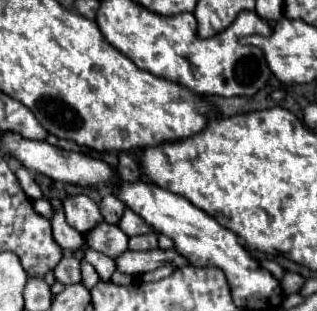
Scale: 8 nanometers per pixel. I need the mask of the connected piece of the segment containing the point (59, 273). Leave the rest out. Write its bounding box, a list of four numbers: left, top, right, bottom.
[54,254,80,286]

